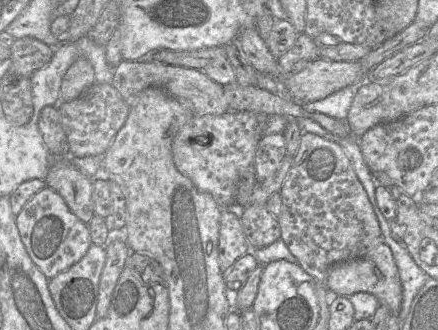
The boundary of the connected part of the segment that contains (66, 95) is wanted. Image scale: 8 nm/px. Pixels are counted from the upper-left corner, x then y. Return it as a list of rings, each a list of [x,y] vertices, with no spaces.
[[[84,57],[78,58],[63,77],[60,101],[67,102],[79,97],[94,83],[95,73],[92,64]]]

